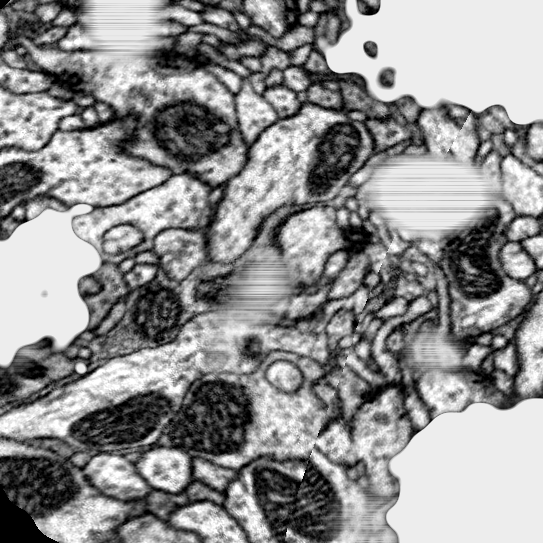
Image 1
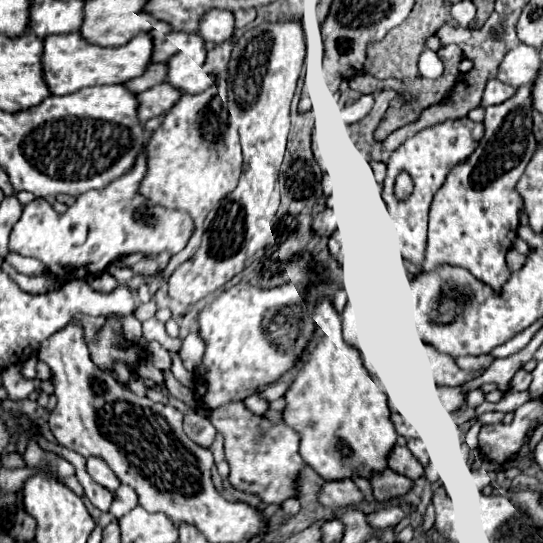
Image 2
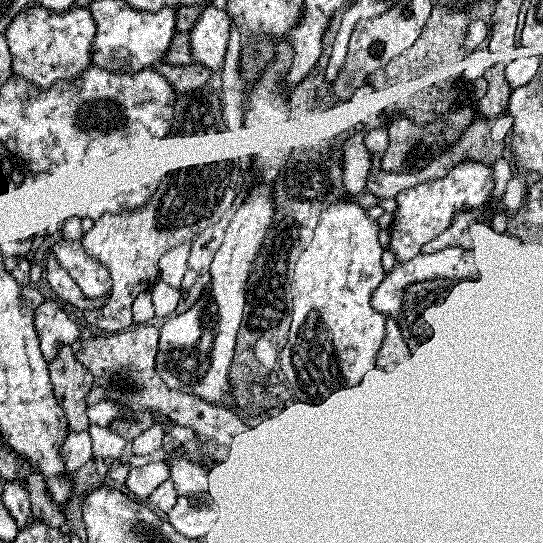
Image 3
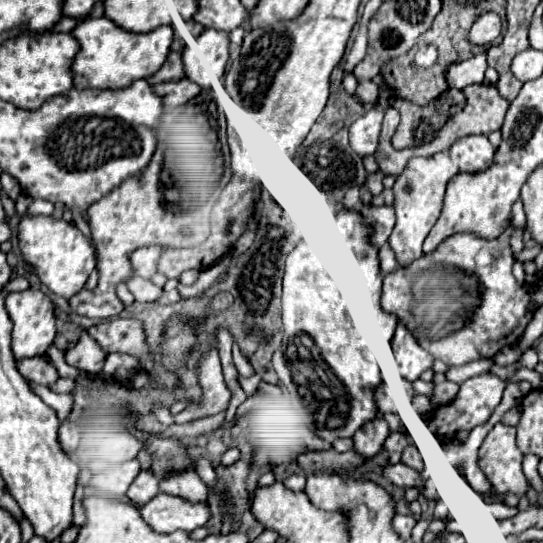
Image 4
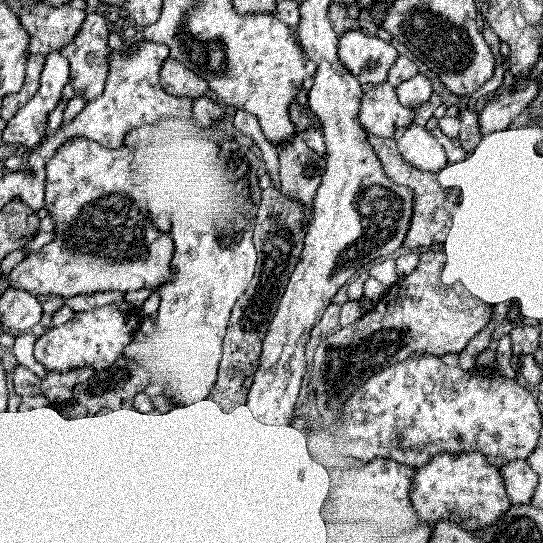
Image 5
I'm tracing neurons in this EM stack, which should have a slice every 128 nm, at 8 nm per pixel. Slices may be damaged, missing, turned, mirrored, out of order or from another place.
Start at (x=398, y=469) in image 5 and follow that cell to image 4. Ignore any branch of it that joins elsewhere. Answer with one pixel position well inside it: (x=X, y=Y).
(x=112, y=59)

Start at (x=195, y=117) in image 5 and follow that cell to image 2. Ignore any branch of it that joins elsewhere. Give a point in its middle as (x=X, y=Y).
(x=402, y=461)

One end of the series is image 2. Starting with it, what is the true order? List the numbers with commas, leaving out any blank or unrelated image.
2, 1, 4, 3, 5

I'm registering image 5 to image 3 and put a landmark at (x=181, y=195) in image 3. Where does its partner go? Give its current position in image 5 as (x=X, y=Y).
(x=356, y=368)

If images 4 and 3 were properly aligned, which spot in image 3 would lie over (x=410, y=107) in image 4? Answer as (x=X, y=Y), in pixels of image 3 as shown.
(x=397, y=123)

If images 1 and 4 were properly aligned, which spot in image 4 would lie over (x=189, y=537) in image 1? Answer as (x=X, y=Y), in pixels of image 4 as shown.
(x=132, y=27)

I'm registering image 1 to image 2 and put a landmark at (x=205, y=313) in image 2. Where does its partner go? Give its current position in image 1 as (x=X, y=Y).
(x=313, y=294)

